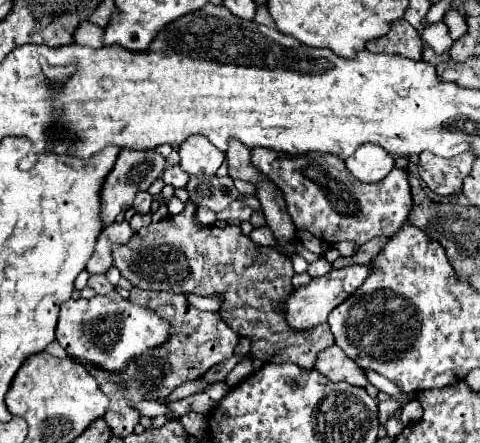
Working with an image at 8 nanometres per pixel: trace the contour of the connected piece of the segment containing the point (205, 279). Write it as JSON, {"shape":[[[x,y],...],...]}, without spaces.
{"shape":[[[188,201],[180,215],[168,215],[158,223],[150,223],[148,227],[142,227],[124,245],[114,243],[112,245],[114,267],[118,267],[122,277],[126,277],[138,289],[184,293],[184,295],[194,293],[194,295],[206,295],[206,297],[220,293],[224,299],[224,303],[220,307],[222,319],[236,333],[240,333],[242,337],[248,337],[252,341],[250,353],[254,359],[260,359],[262,363],[296,363],[302,369],[312,369],[316,355],[322,349],[334,345],[334,339],[332,339],[328,323],[316,325],[306,331],[294,331],[286,323],[284,311],[280,311],[280,309],[282,309],[282,303],[286,303],[286,299],[294,291],[294,287],[292,287],[294,269],[292,269],[290,257],[280,255],[272,247],[262,247],[262,245],[252,243],[250,237],[242,235],[238,225],[228,225],[222,229],[216,225],[200,227],[194,221],[194,211],[196,211],[196,205],[192,205],[192,201]]]}

